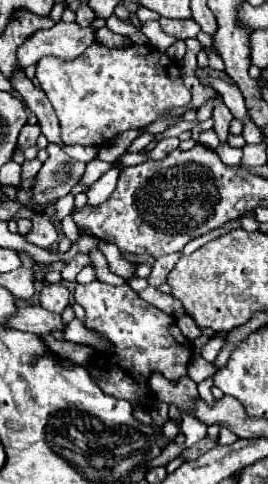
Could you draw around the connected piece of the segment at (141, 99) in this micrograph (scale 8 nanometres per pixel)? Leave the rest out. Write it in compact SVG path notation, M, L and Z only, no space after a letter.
M93 42L81 56L69 62L59 58L41 58L37 64L37 80L57 112L63 144L103 146L103 142L109 142L125 130L139 130L157 120L167 120L169 126L173 126L181 120L181 116L173 116L171 110L191 104L191 92L183 86L179 64L157 48L151 52L149 46L137 44L127 48L107 48Z

